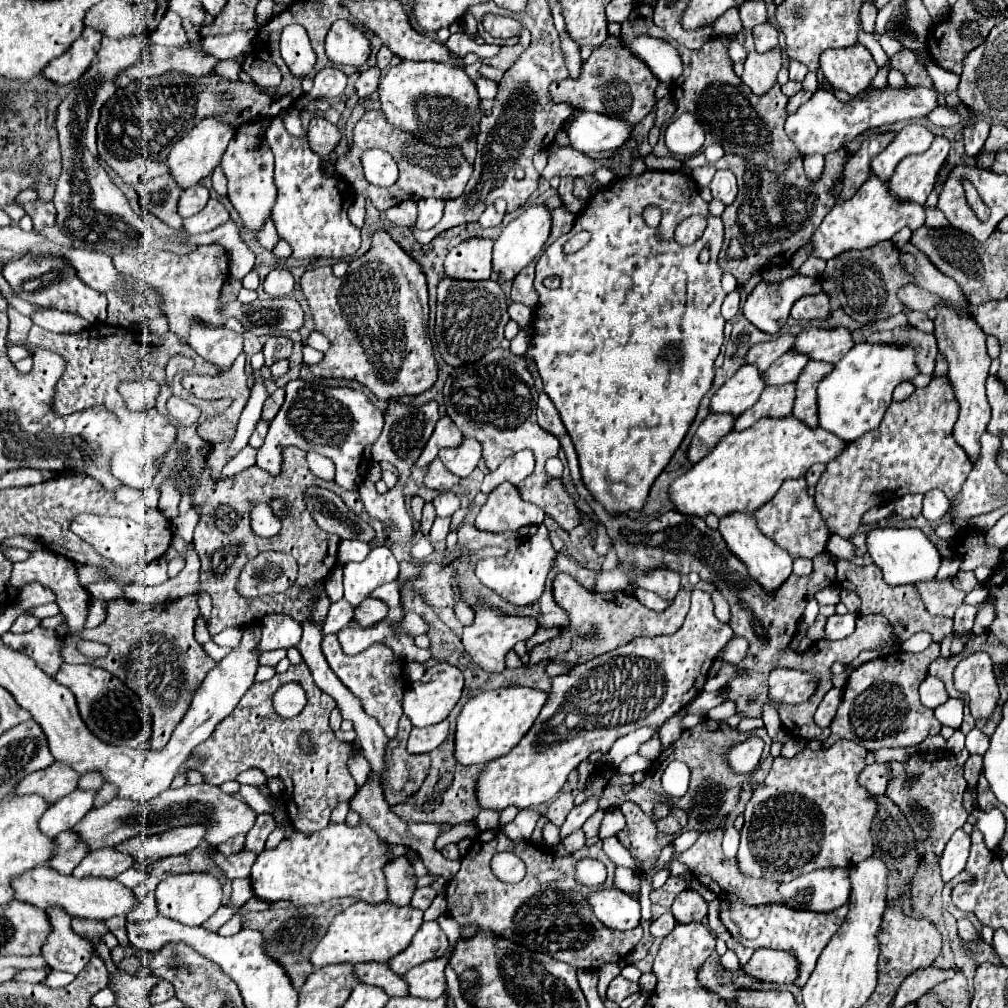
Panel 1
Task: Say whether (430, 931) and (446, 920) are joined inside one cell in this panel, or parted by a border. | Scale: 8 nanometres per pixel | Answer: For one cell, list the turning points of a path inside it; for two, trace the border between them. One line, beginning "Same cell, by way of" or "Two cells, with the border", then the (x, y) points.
Two cells, with the border (438, 920), (440, 927), (442, 928), (442, 931), (445, 931), (447, 933), (447, 936), (449, 937), (450, 951)

